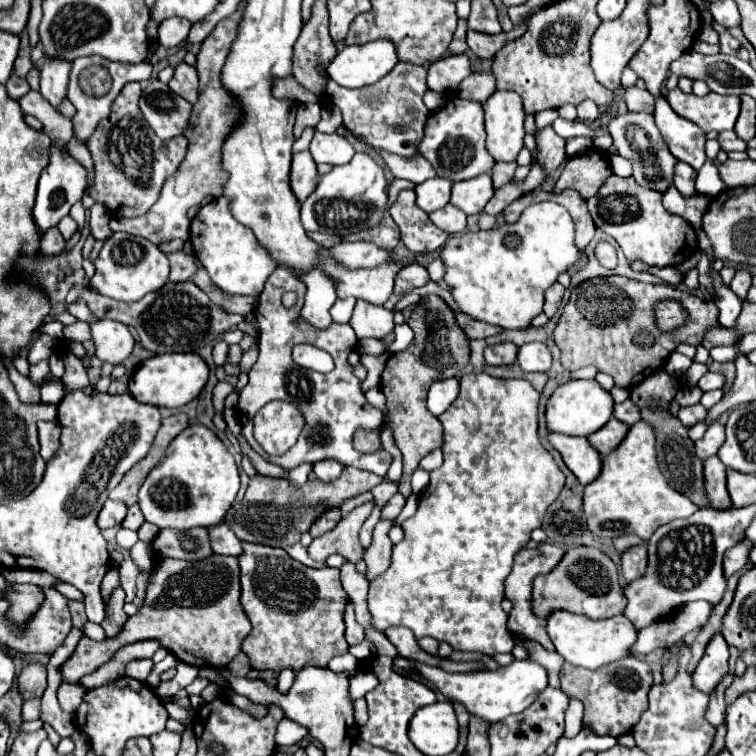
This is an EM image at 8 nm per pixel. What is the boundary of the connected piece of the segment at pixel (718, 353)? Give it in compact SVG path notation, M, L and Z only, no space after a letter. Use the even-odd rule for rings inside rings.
M713 347L711 349L711 357L715 361L733 361L737 355L737 347Z

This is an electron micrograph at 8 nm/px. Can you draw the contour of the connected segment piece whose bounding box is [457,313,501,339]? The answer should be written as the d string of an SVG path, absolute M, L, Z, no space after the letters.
M457 313L457 321L461 321L461 327L465 329L465 333L471 339L487 339L491 335L501 333L501 327L495 327L495 325L489 325L489 323L483 323L483 321L477 321L477 319L473 319L471 315L465 315L465 313Z

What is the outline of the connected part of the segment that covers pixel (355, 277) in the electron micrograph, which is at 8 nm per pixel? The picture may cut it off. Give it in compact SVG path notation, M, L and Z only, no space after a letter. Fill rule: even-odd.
M333 261L325 263L325 269L337 281L337 295L341 299L355 297L365 299L375 305L383 305L393 293L393 281L397 273L405 267L403 261L387 261L373 269L341 269Z

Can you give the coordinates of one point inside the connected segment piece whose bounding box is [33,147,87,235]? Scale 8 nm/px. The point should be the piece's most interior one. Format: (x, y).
(62, 183)

